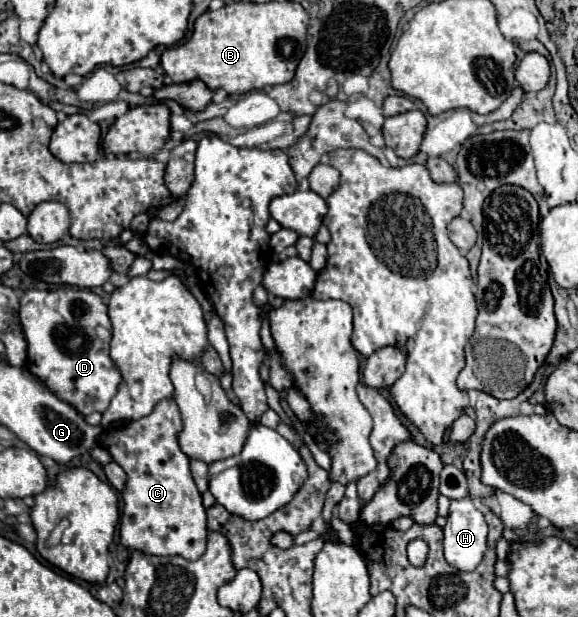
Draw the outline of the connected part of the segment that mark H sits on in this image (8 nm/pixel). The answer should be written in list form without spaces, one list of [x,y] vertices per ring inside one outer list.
[[[472,498],[452,500],[444,526],[444,556],[458,570],[474,570],[488,548],[488,524]]]

